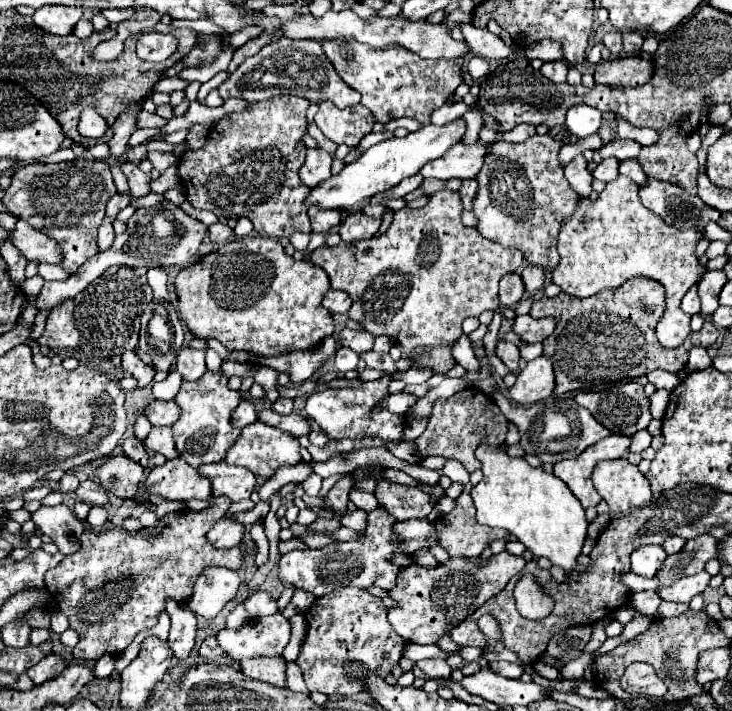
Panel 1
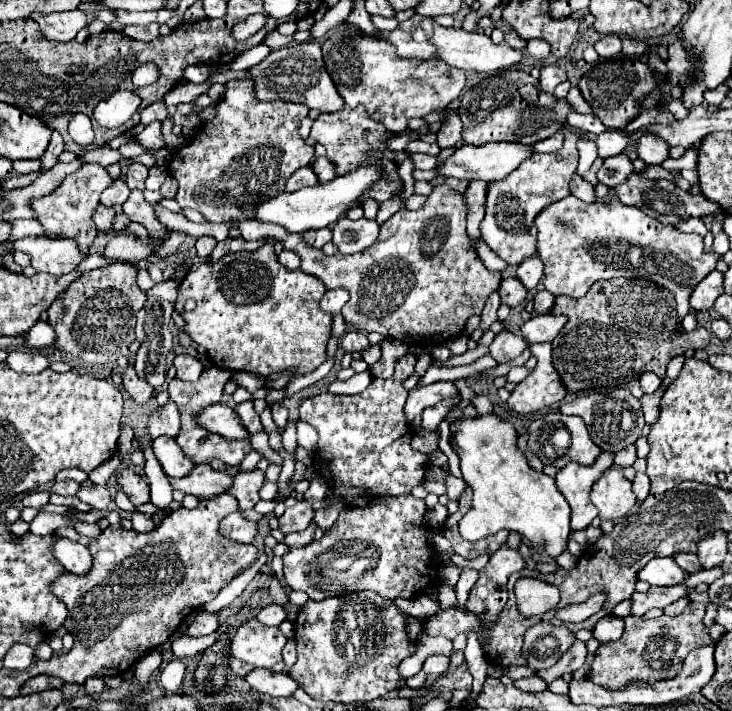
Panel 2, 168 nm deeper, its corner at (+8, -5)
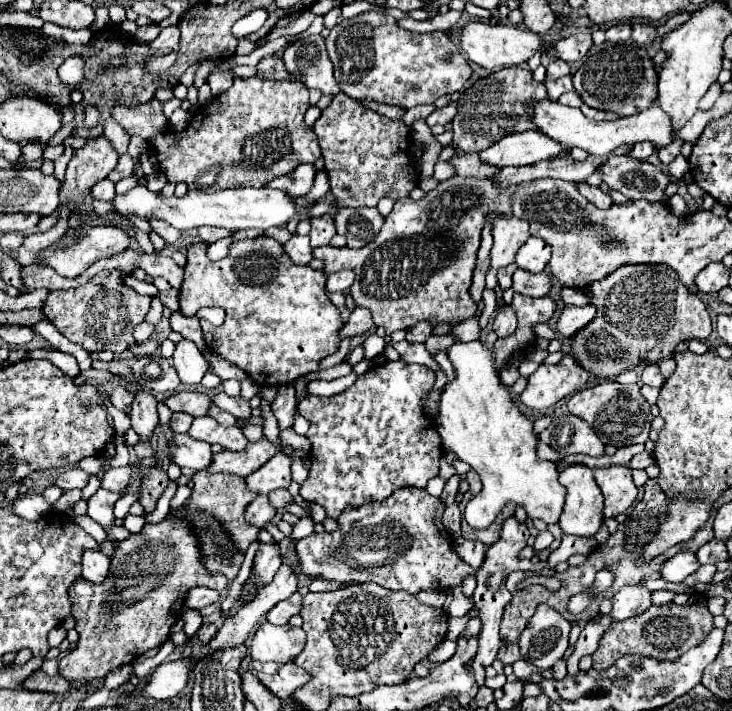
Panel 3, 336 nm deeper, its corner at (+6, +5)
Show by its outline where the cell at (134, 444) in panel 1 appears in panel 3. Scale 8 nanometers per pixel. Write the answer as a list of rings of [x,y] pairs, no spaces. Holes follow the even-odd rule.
[[[116,387],[116,389],[114,389],[114,395],[112,395],[114,407],[118,407],[118,409],[122,409],[122,411],[128,411],[130,401],[134,401],[134,393],[130,393],[126,387]]]

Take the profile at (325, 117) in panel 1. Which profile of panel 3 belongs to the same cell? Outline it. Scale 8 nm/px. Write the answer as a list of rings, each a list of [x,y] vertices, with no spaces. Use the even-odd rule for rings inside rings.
[[[338,93],[314,123],[338,211],[344,207],[376,207],[382,197],[406,199],[418,185],[416,161],[410,157],[410,129],[404,121],[378,115]]]

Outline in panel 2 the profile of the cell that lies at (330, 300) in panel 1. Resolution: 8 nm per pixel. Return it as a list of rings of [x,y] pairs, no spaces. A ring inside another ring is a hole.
[[[342,289],[326,291],[324,297],[322,297],[322,301],[320,301],[320,309],[324,313],[330,313],[334,317],[336,313],[342,311],[342,307],[346,305],[346,301],[348,301],[348,291],[342,291]]]

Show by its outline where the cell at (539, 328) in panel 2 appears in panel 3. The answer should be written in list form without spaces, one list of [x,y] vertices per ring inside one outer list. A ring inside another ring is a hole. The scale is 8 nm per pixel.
[[[570,305],[570,307],[566,307],[562,311],[562,317],[556,323],[556,331],[562,337],[574,337],[594,317],[596,317],[596,307],[594,305],[586,305],[586,307],[574,307],[574,305]]]

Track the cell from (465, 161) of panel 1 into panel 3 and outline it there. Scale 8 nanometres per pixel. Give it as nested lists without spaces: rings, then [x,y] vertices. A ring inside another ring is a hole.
[[[524,131],[516,135],[506,135],[498,143],[490,145],[486,151],[480,151],[482,161],[498,167],[508,165],[532,165],[542,159],[550,159],[562,153],[562,145],[550,141],[544,133]]]

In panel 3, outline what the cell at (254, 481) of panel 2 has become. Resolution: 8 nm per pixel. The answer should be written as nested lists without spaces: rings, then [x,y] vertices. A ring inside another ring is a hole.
[[[284,453],[274,455],[258,471],[246,477],[248,487],[260,495],[268,495],[276,489],[288,489],[292,483],[292,459]]]

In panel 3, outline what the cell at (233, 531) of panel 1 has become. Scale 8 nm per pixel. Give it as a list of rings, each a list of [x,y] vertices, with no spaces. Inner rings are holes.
[[[258,495],[246,511],[246,521],[252,525],[258,525],[258,529],[264,529],[264,523],[268,523],[276,515],[276,509],[270,505],[268,495]]]

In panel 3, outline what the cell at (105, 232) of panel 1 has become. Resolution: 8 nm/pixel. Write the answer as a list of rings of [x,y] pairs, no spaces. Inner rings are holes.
[[[104,179],[100,183],[96,183],[90,191],[90,195],[94,199],[102,199],[102,201],[110,201],[114,197],[114,183],[110,179]]]

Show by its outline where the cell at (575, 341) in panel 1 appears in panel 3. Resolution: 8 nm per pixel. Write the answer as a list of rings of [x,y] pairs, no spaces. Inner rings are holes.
[[[626,265],[604,277],[602,281],[596,281],[588,287],[592,293],[592,303],[598,309],[598,317],[582,329],[582,333],[574,335],[572,343],[572,355],[576,361],[586,367],[596,377],[610,377],[620,375],[626,369],[634,369],[634,365],[642,365],[644,361],[660,361],[672,355],[678,343],[692,341],[692,339],[708,339],[712,331],[712,321],[708,307],[700,301],[698,295],[692,295],[688,287],[682,285],[676,271],[668,265]]]

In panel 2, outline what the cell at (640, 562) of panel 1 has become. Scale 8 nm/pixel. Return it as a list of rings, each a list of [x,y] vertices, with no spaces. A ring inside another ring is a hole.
[[[654,557],[638,571],[638,579],[650,585],[668,587],[680,583],[684,579],[684,571],[676,567],[676,563],[672,563],[670,557]]]

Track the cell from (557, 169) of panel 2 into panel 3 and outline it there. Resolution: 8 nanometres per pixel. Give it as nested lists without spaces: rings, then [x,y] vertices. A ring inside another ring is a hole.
[[[498,217],[492,227],[494,247],[490,251],[490,269],[486,275],[486,287],[494,289],[498,285],[496,273],[498,269],[514,263],[514,255],[530,237],[526,221],[518,221],[516,217]]]

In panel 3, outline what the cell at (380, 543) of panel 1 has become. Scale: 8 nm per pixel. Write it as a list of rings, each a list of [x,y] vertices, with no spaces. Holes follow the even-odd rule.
[[[398,489],[382,503],[368,501],[358,509],[346,509],[338,519],[338,531],[312,533],[296,543],[302,573],[338,583],[370,581],[390,591],[410,591],[414,595],[426,589],[458,587],[466,577],[476,575],[476,569],[452,549],[442,525],[444,507],[442,499],[428,495],[424,489]]]

